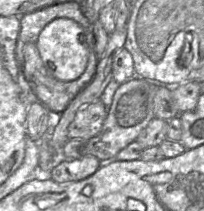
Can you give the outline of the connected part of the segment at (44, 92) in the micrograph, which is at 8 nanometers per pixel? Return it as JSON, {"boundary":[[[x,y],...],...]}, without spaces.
{"boundary":[[[88,34],[88,64],[84,73],[76,80],[64,82],[56,79],[45,67],[37,43],[23,47],[23,71],[34,93],[49,111],[63,113],[70,102],[83,91],[94,78],[99,58],[96,52],[95,36]]]}

